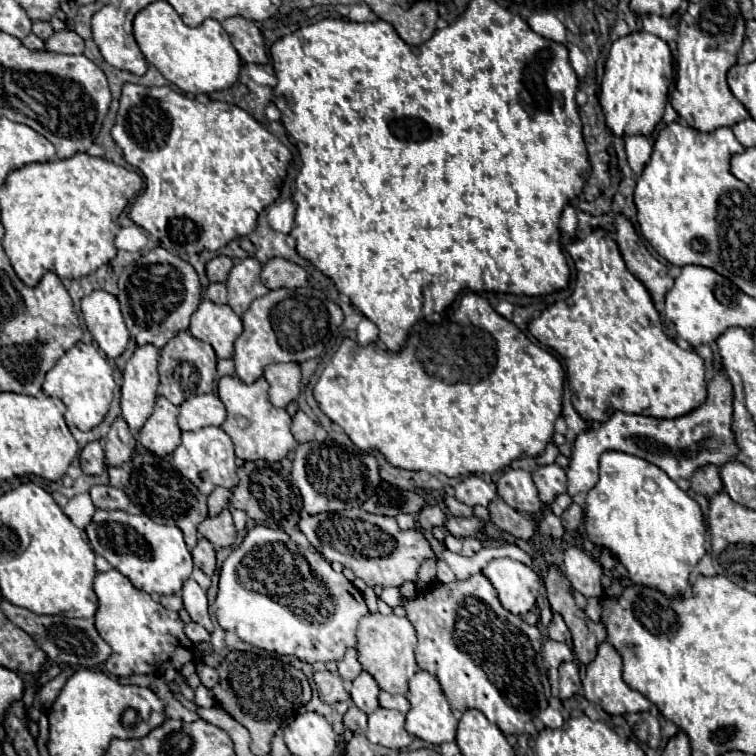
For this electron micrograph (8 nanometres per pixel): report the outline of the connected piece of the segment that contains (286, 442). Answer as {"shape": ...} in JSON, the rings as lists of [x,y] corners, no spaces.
{"shape":[[[222,376],[218,380],[218,396],[228,412],[222,430],[232,438],[236,446],[236,456],[244,462],[280,462],[290,450],[298,446],[290,432],[292,418],[284,408],[276,408],[270,404],[268,382],[264,378],[258,378],[254,384],[244,384],[238,376]]]}

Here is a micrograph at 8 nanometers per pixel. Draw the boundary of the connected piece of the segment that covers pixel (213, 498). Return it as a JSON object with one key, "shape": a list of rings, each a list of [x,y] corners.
{"shape":[[[216,488],[208,496],[208,516],[218,516],[228,506],[230,506],[230,490],[228,488]]]}

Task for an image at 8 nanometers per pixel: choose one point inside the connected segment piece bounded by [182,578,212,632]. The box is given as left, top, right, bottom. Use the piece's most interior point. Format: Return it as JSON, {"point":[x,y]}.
{"point":[195,602]}

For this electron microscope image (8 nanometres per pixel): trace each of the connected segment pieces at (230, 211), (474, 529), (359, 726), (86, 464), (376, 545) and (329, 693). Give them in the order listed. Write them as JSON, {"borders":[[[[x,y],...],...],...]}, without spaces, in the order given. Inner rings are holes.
{"borders":[[[[124,84],[122,86],[122,96],[120,96],[120,108],[118,108],[118,114],[116,114],[116,124],[112,128],[112,138],[122,148],[126,162],[136,166],[142,172],[144,180],[146,180],[146,190],[136,198],[136,202],[132,204],[128,216],[138,226],[142,226],[146,232],[156,236],[160,240],[162,248],[166,248],[166,250],[170,250],[172,254],[178,254],[178,256],[198,254],[202,250],[218,250],[218,248],[226,246],[230,240],[250,234],[256,228],[258,214],[279,198],[280,186],[282,186],[287,174],[288,164],[292,160],[290,150],[272,132],[268,132],[258,120],[254,120],[254,116],[250,116],[246,110],[242,110],[234,104],[228,104],[228,102],[218,102],[218,100],[210,100],[210,102],[202,104],[198,100],[188,98],[186,94],[180,94],[180,92],[172,90],[170,86],[148,88],[148,86],[140,86],[140,84]]],[[[448,516],[446,522],[446,530],[456,536],[456,538],[466,538],[466,536],[474,536],[478,534],[482,528],[482,522],[478,518],[456,518],[456,516]]],[[[350,706],[348,712],[344,714],[344,726],[352,730],[354,734],[364,734],[366,732],[366,714],[358,710],[356,706]]],[[[90,442],[80,452],[80,468],[84,474],[102,474],[104,472],[104,448],[100,442]]],[[[362,508],[314,516],[302,512],[298,528],[328,562],[340,562],[372,588],[400,588],[404,582],[414,582],[420,564],[428,558],[434,558],[434,550],[424,538],[422,530],[402,530],[394,518],[368,514]]],[[[328,670],[324,672],[314,672],[314,684],[318,688],[318,696],[326,704],[336,704],[348,696],[344,682],[338,674],[332,674]]]]}

